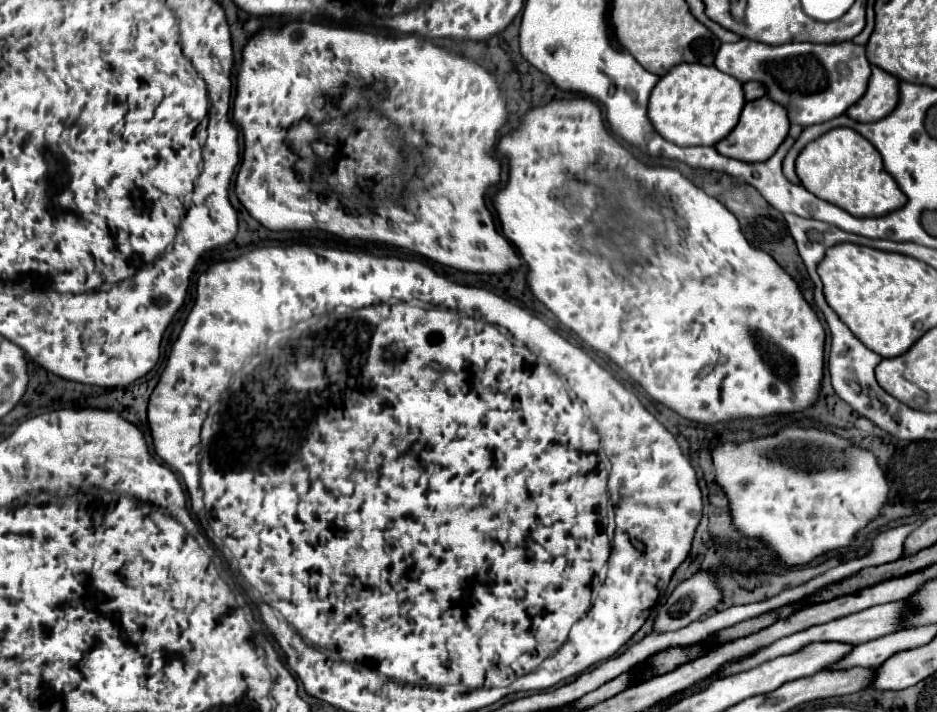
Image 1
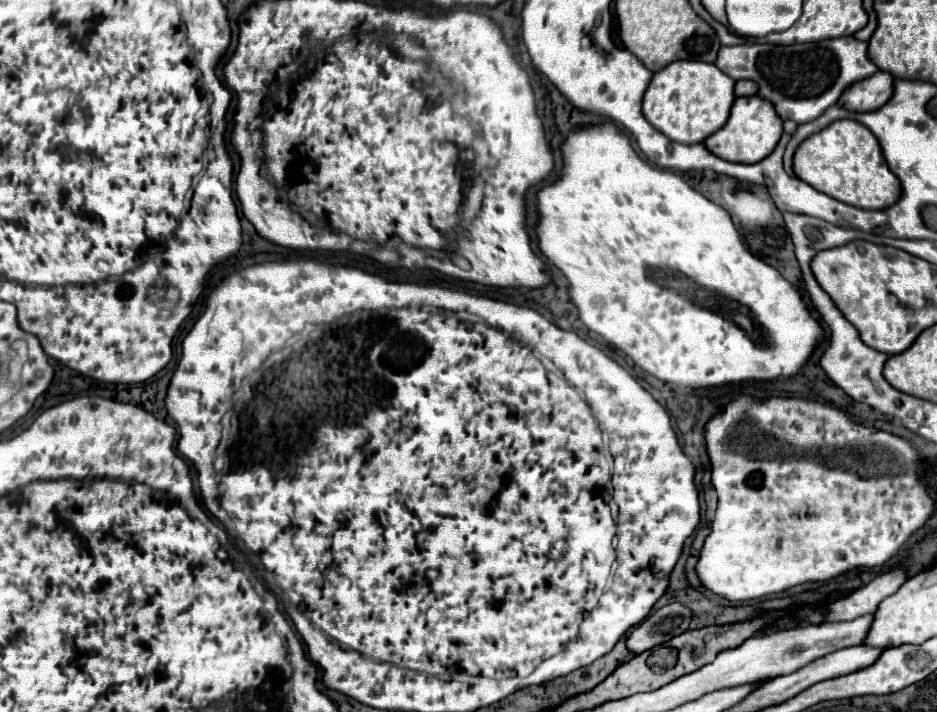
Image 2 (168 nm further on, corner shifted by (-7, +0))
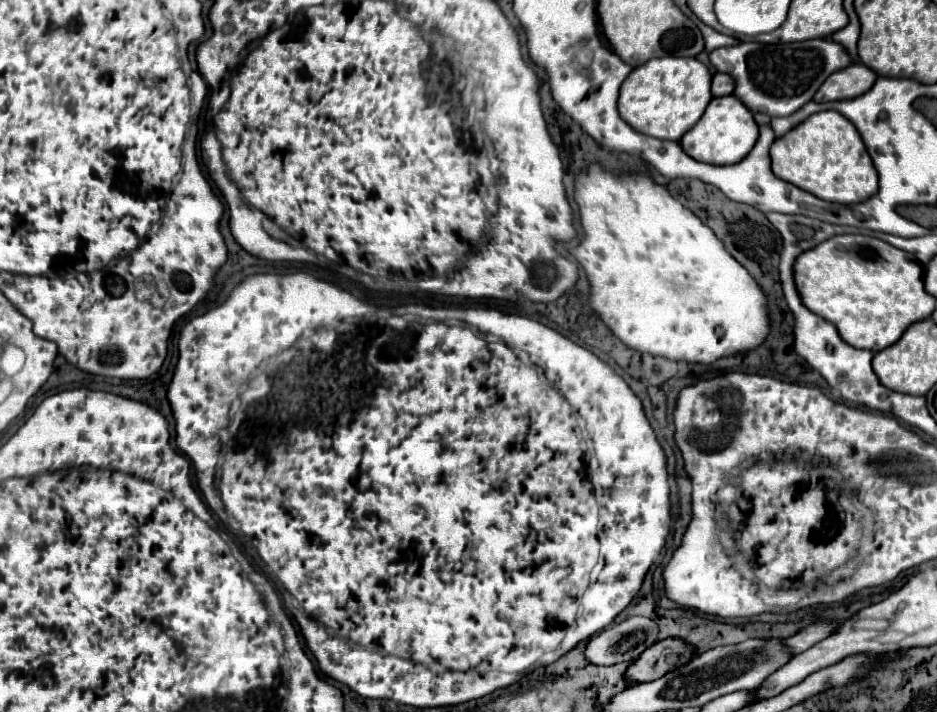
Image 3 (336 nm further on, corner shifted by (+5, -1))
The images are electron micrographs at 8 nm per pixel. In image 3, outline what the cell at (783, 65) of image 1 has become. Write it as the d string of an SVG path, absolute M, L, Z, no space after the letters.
M818 38L792 44L740 42L730 48L712 50L710 64L716 68L716 72L726 72L734 78L734 94L744 102L744 106L748 106L748 110L776 118L794 114L814 98L816 90L832 72L844 70L854 62L842 44L830 38Z

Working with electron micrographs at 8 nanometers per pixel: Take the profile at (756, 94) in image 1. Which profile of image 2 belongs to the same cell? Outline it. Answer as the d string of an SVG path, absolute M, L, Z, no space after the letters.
M736 81L734 85L734 95L736 97L748 97L758 91L758 85L754 81Z

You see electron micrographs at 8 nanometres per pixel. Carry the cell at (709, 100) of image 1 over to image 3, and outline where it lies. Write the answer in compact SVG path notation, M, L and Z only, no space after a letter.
M656 58L638 66L622 84L618 98L620 116L638 132L658 136L684 136L704 114L712 100L712 74L696 58Z

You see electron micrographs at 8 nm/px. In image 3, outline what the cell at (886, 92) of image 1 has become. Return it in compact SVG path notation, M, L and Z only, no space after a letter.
M852 64L848 70L838 70L832 74L824 86L816 92L816 102L836 102L836 100L852 100L866 94L874 82L876 74L864 64Z

